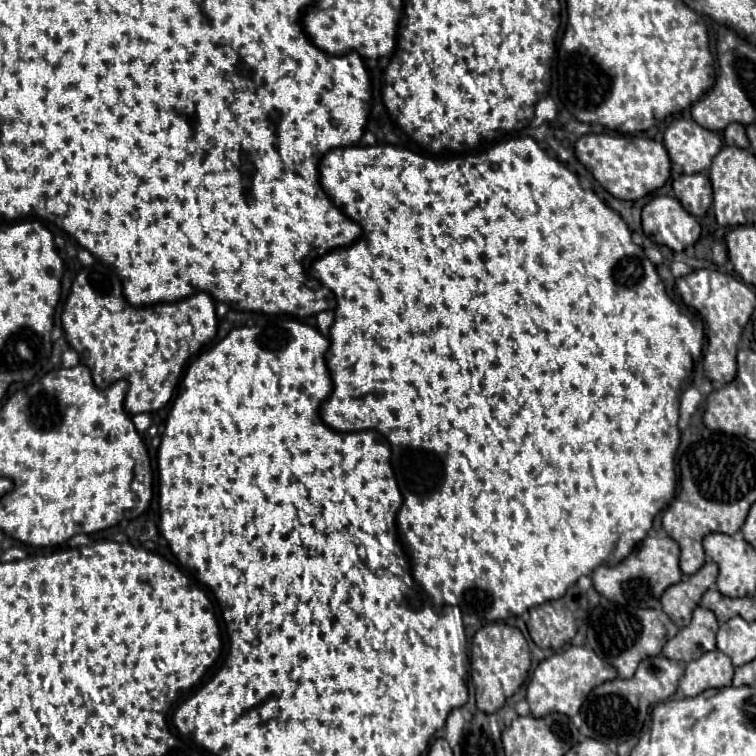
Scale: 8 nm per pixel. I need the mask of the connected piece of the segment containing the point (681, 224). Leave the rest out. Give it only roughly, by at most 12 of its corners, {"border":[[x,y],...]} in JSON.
{"border":[[670,196],[644,206],[642,228],[674,252],[696,244],[698,220]]}

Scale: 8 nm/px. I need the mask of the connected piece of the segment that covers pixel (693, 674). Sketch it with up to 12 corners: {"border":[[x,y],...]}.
{"border":[[714,650],[686,664],[684,696],[732,684],[732,660]]}

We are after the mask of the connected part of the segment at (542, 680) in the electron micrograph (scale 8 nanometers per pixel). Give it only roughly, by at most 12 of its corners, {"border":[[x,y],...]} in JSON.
{"border":[[570,646],[538,664],[526,700],[534,716],[576,716],[616,668]]}

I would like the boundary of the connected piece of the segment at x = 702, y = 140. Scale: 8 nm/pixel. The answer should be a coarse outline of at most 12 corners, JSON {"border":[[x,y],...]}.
{"border":[[678,118],[664,132],[684,174],[708,172],[722,148],[716,132]]}

